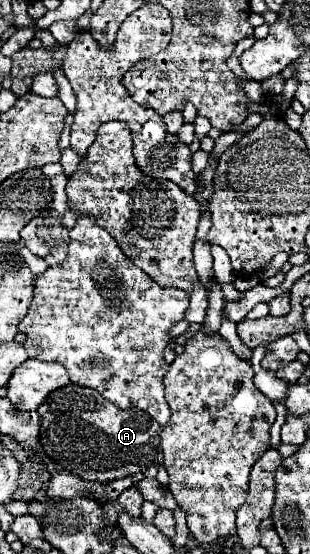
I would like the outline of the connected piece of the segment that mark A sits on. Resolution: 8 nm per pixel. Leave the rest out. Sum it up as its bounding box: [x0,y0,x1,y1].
[37,384,163,484]

